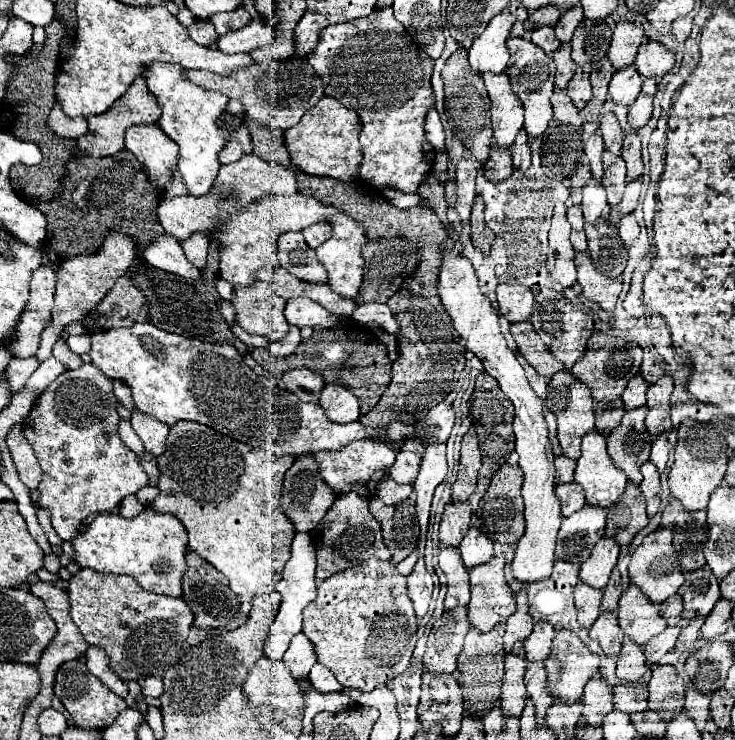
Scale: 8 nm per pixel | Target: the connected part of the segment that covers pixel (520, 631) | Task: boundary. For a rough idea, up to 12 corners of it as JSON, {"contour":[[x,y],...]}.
{"contour":[[526,592],[516,594],[516,612],[506,622],[504,652],[532,632]]}

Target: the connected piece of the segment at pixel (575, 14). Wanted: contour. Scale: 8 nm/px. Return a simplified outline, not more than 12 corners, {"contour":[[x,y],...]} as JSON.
{"contour":[[580,6],[566,10],[554,26],[556,38],[568,44],[582,22]]}

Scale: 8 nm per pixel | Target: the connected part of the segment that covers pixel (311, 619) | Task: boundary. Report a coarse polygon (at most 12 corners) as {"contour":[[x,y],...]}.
{"contour":[[374,558],[330,576],[302,632],[342,686],[408,668],[406,578]]}

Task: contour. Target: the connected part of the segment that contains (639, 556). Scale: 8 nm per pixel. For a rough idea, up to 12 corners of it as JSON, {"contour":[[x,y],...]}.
{"contour":[[670,528],[648,534],[628,578],[654,604],[678,592],[684,576]]}

